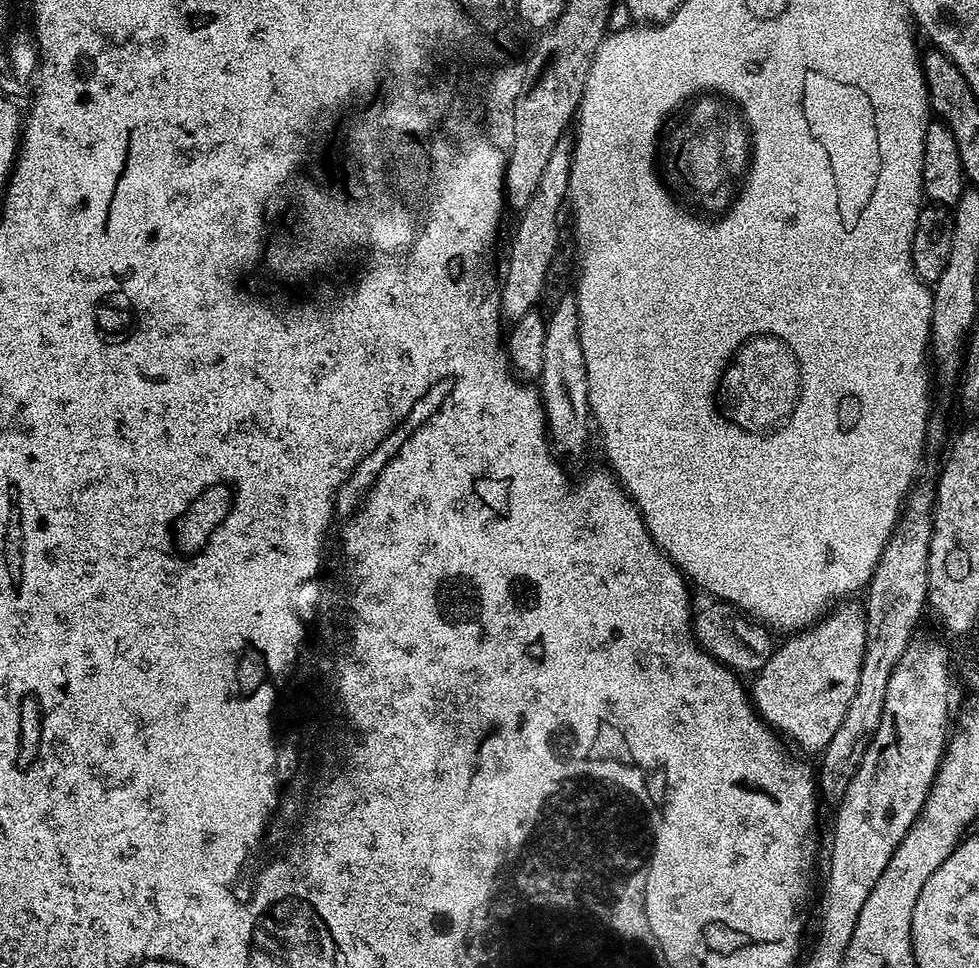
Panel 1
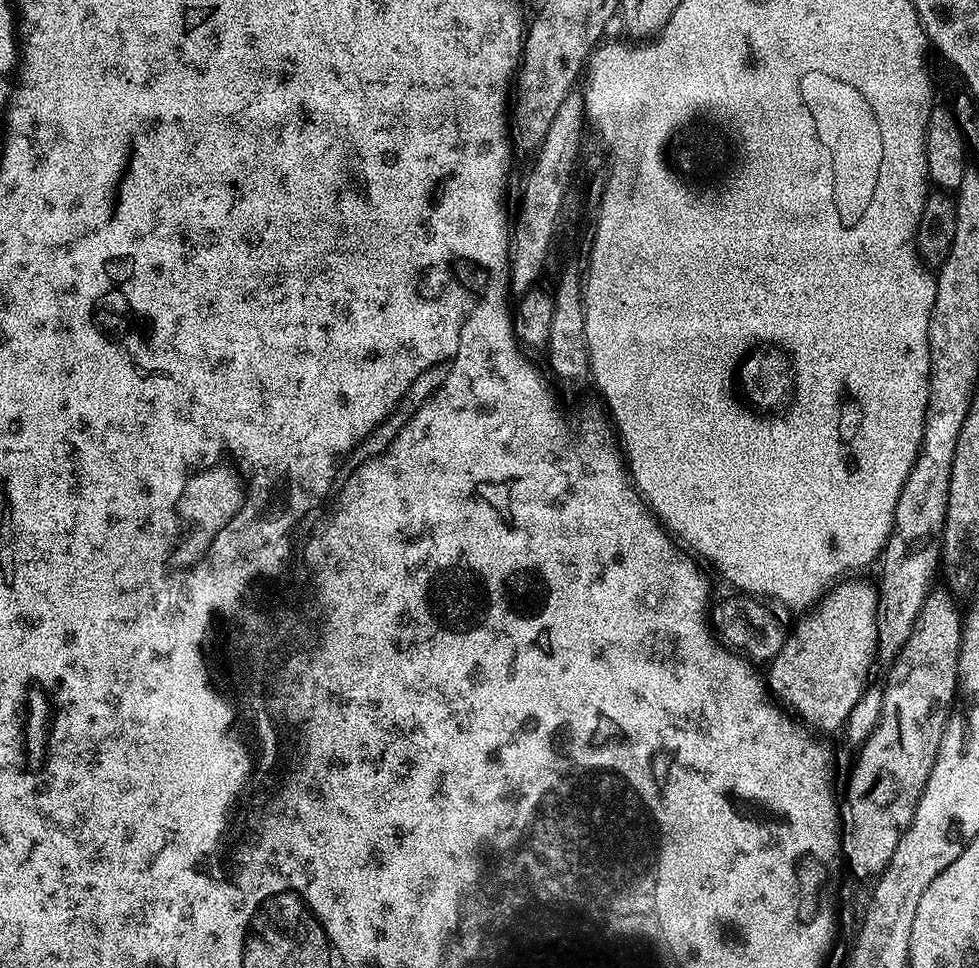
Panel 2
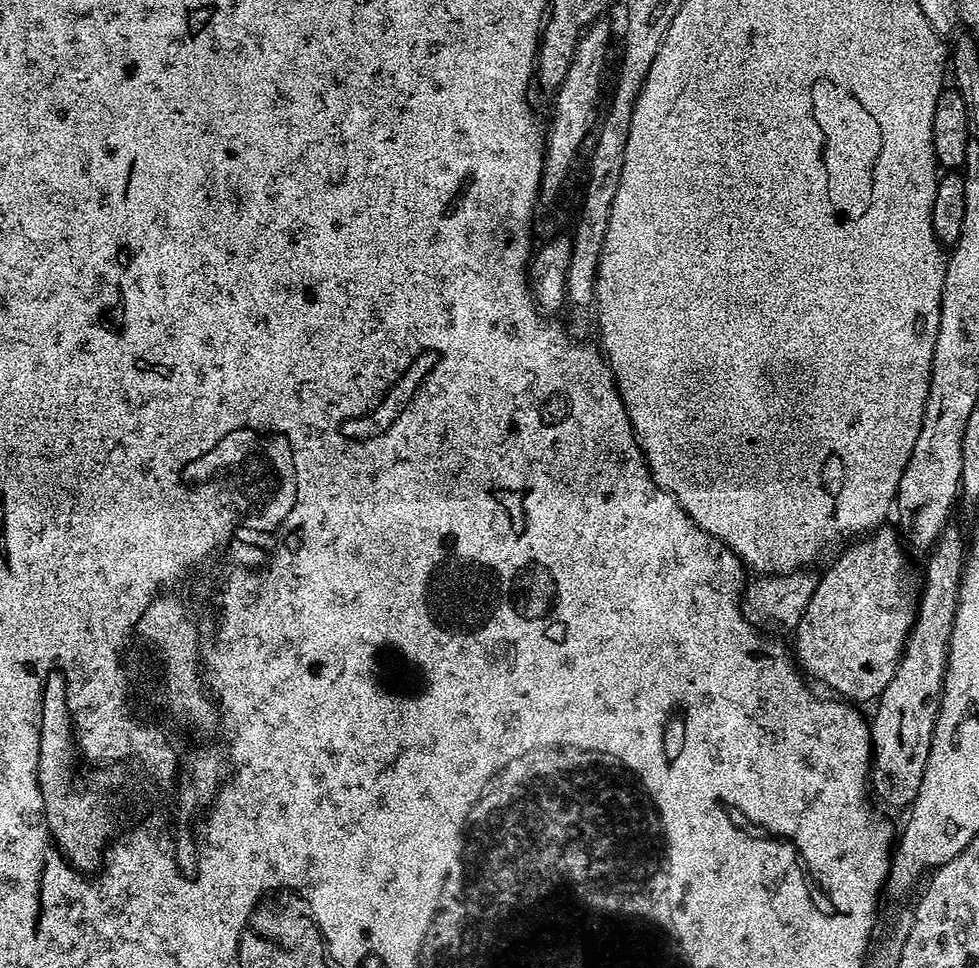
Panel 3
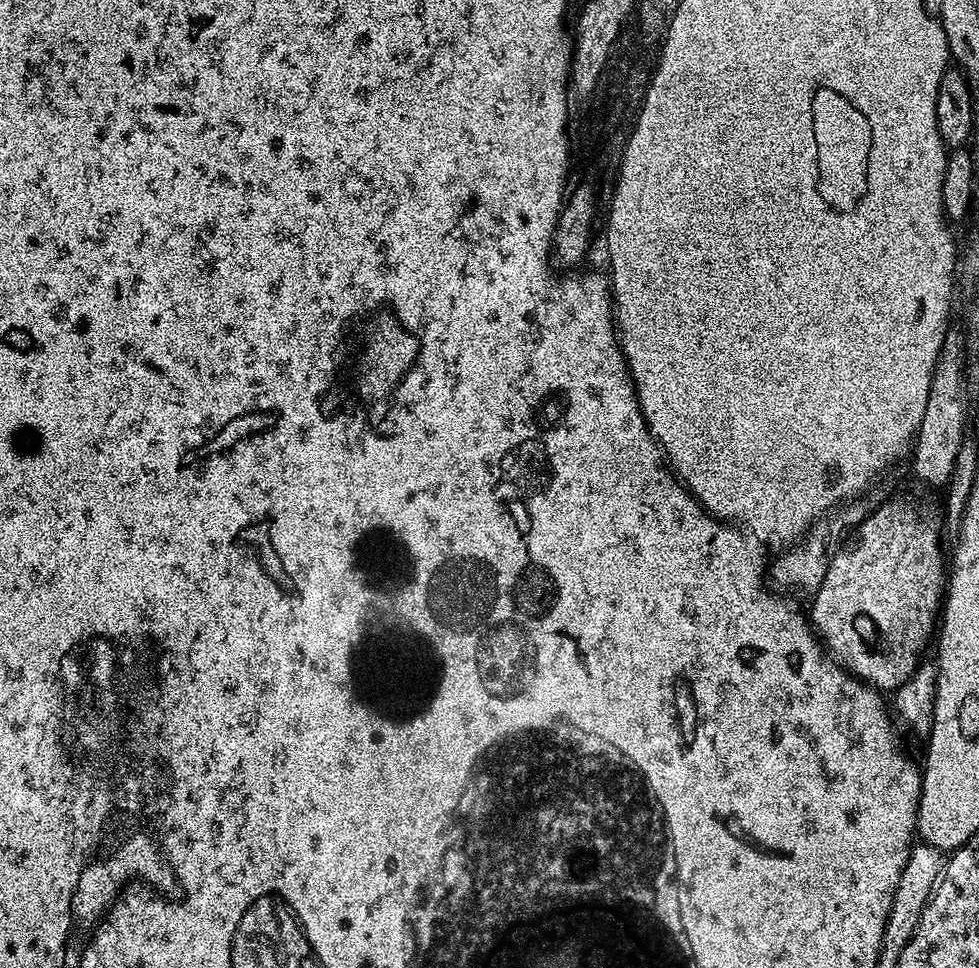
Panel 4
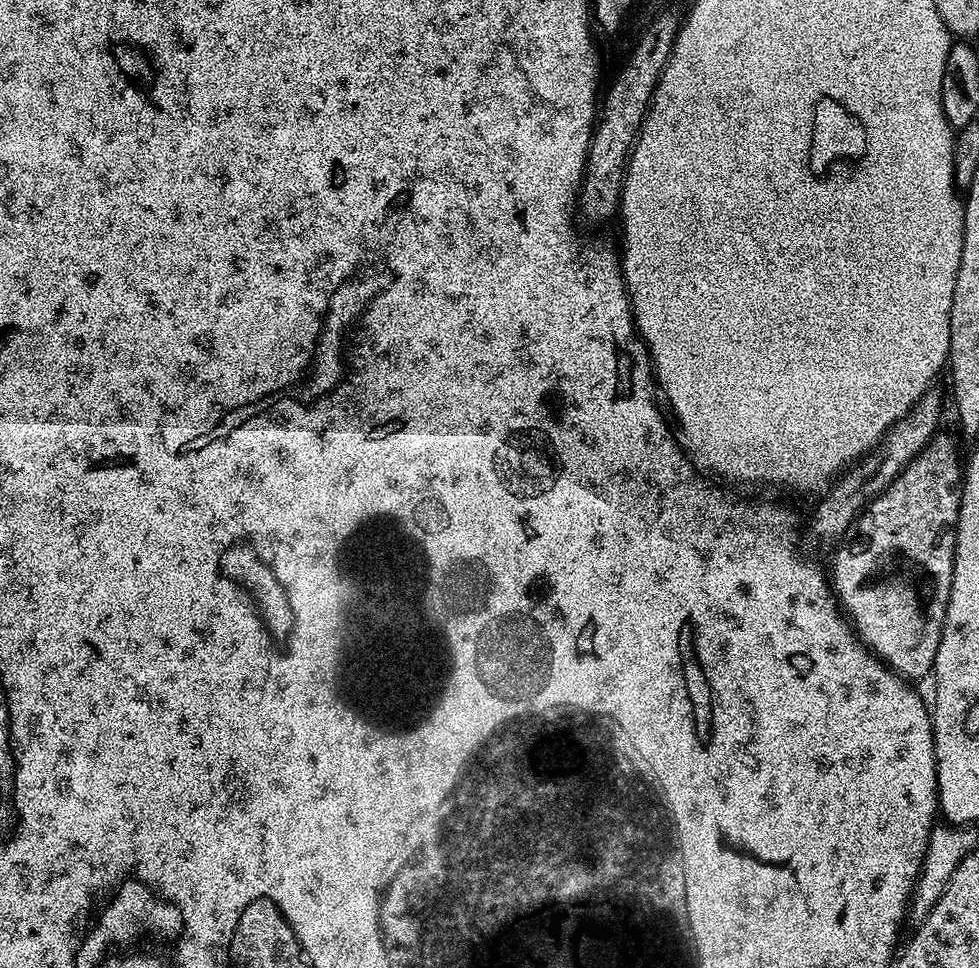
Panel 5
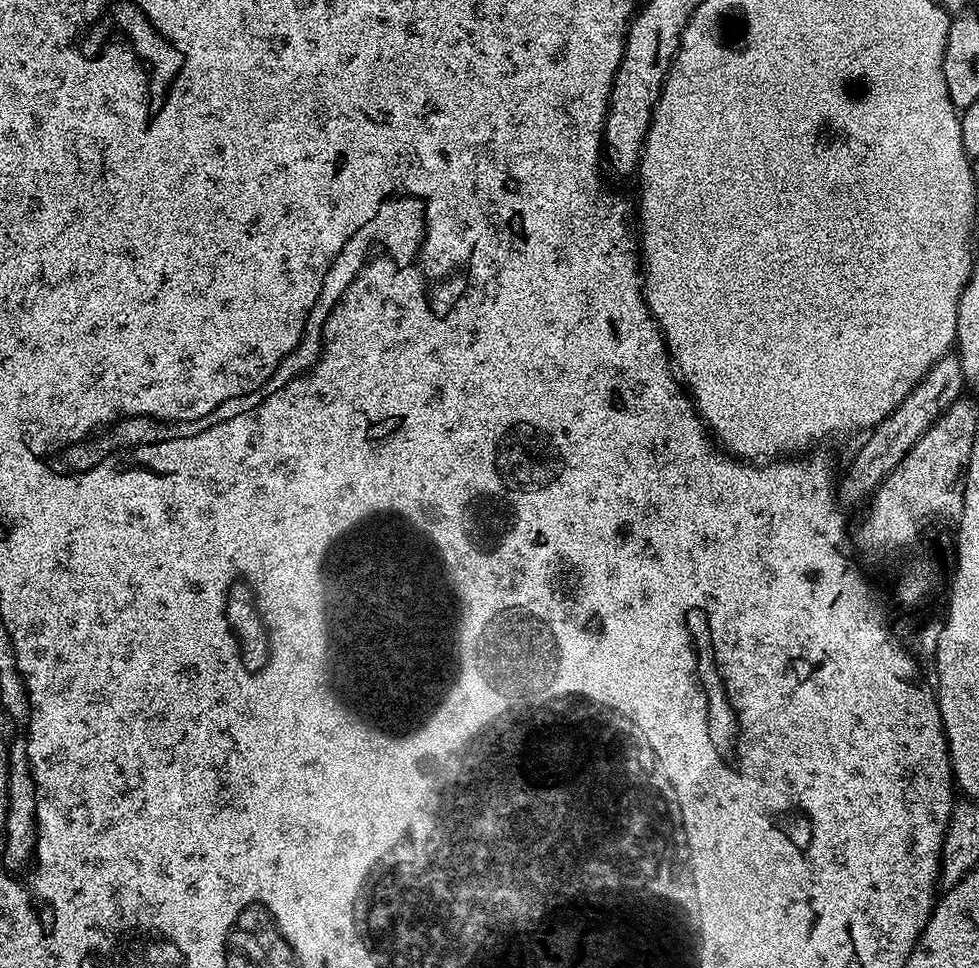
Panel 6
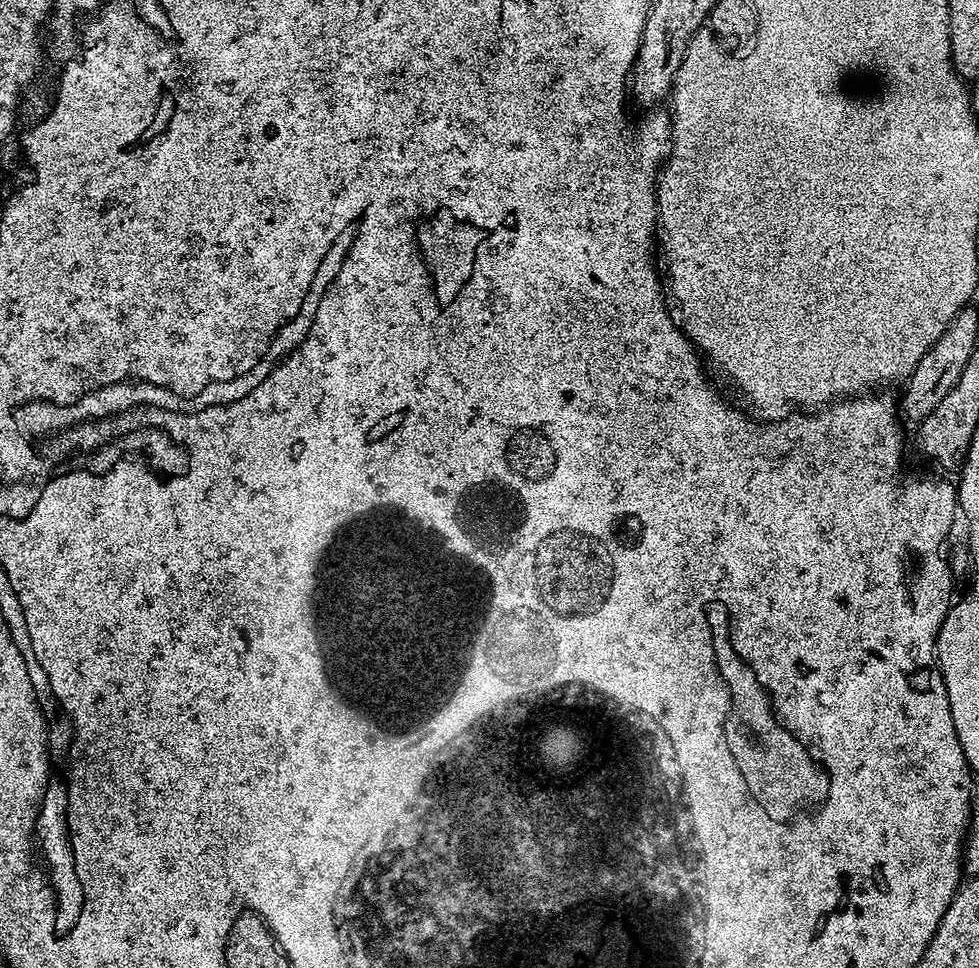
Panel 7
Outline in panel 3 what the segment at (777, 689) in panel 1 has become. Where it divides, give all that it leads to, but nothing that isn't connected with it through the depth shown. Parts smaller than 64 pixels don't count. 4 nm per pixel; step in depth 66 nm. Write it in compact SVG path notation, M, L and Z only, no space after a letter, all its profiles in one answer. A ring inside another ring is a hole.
M881 526L857 539L816 581L816 589L794 629L794 659L805 677L829 688L829 693L849 702L875 701L890 686L894 670L912 633L918 605L917 593L908 577L905 545L895 527Z

